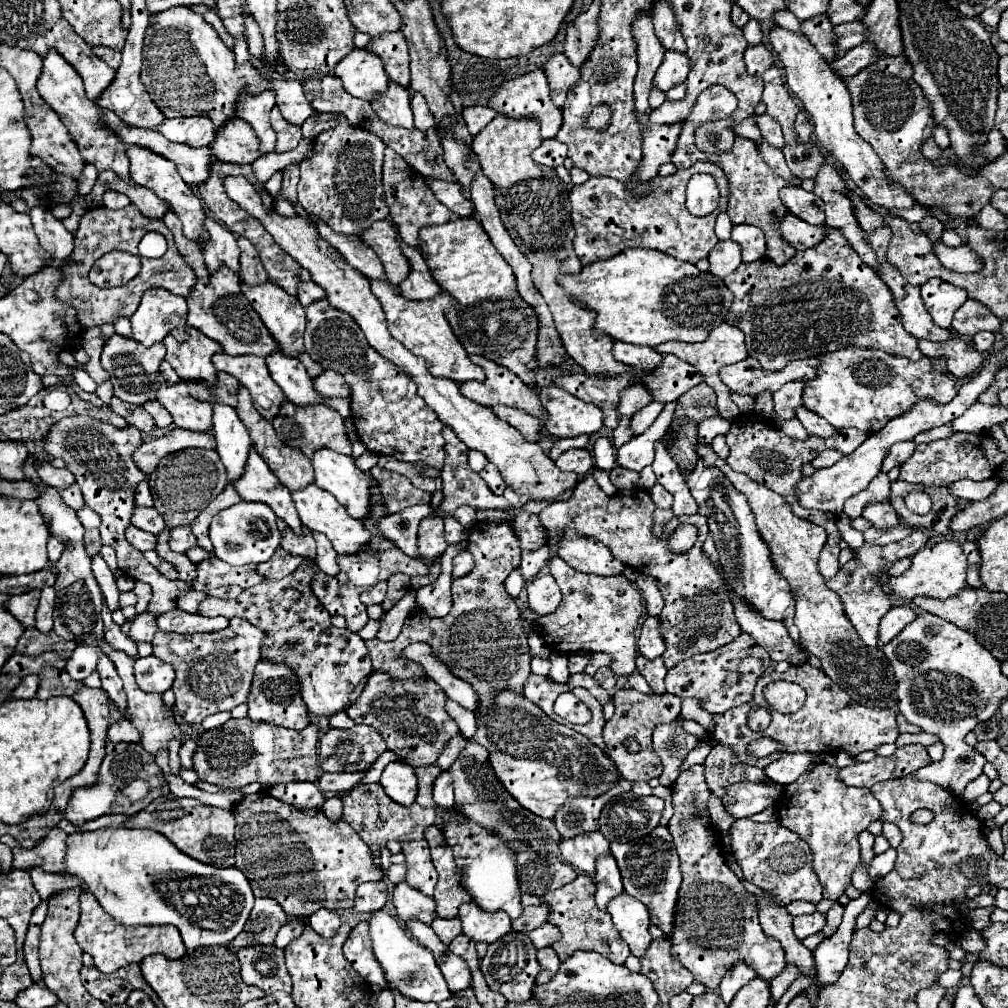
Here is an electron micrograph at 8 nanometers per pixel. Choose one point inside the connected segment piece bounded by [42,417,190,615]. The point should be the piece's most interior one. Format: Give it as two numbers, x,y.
100,456

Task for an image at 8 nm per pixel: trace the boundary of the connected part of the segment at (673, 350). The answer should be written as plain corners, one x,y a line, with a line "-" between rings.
722,323
722,325
716,325
716,327
708,333
706,341
702,341
702,343
678,343
678,341
668,341
668,343
656,345
654,351
658,351
660,355
666,355
666,353
676,355
678,359
688,361
690,365
694,365
694,367
704,375
704,381
714,389
714,393
716,393
716,397
718,397
718,413
720,413
724,419
732,421
732,419
736,419
736,417
740,415
740,409
738,409
738,407
734,405
734,401
730,399
730,389
728,389
728,387
720,381
720,377
718,377
718,369
720,369
720,367
730,365
730,363
738,363
738,361
742,361
742,359
748,357
746,345
744,345
744,333
742,333
738,327
728,325
728,323

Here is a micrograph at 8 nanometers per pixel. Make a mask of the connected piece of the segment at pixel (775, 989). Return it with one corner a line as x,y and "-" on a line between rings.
786,967
778,977
772,979
770,983
770,991
772,991
772,997
774,997
774,1003
784,995
784,991
794,983
794,979
798,977
798,971
792,969
792,967

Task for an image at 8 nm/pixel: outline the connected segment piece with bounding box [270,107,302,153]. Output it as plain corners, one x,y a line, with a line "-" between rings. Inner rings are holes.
274,107
270,119
272,119
272,129
276,131
276,137
278,137
276,139
276,151
278,153
284,153
284,151
294,149
300,143
300,139
302,139
300,127
298,125
292,125
292,123
286,123
284,117
280,115
278,107

